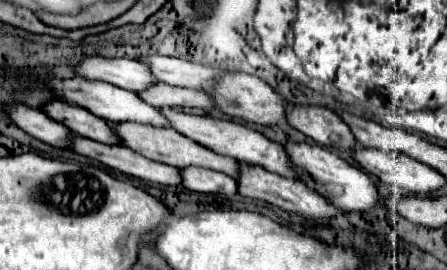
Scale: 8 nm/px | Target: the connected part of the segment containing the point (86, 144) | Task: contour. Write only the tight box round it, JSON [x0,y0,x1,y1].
[67,135,181,185]

